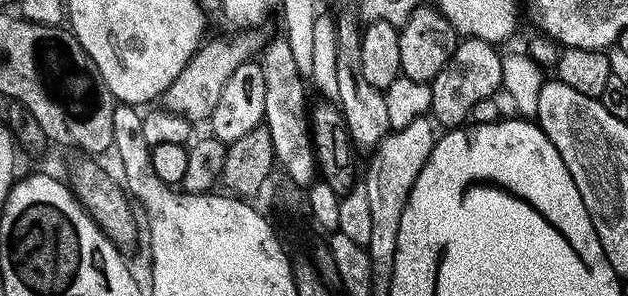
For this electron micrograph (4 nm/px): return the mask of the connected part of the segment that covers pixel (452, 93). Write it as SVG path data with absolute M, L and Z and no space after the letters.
M461 38L450 61L432 80L430 113L444 129L455 129L465 124L477 102L489 100L491 94L503 84L502 55L493 44L484 40Z

